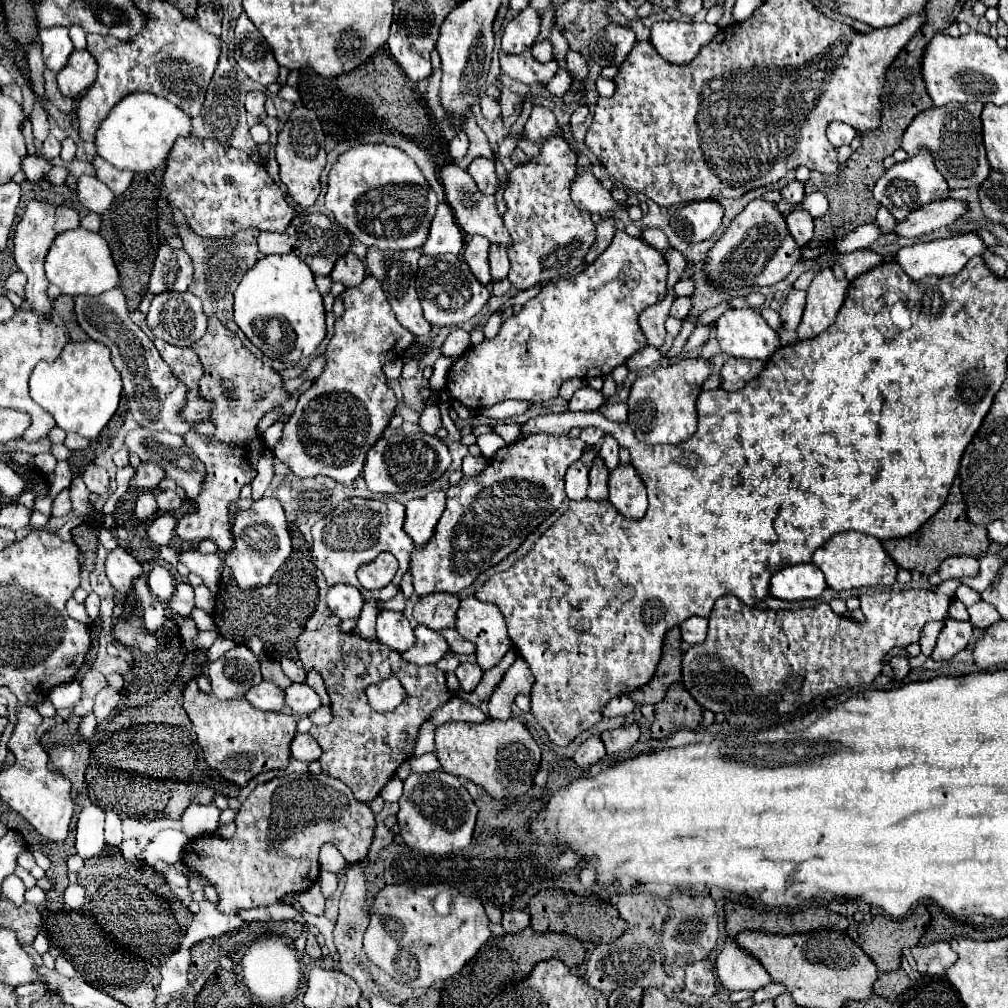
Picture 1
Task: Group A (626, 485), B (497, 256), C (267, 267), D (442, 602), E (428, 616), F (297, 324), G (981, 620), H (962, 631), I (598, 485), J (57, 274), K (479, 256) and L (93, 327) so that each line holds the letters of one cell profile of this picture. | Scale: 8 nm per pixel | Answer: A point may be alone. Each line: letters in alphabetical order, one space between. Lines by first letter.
A
B
C F
D E
G
H
I
J
K
L

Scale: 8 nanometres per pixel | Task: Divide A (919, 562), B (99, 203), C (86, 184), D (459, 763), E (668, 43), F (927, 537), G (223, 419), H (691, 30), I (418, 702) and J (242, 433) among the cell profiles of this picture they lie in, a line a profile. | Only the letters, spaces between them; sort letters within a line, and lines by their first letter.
A F
B C
D
E H
G J
I

